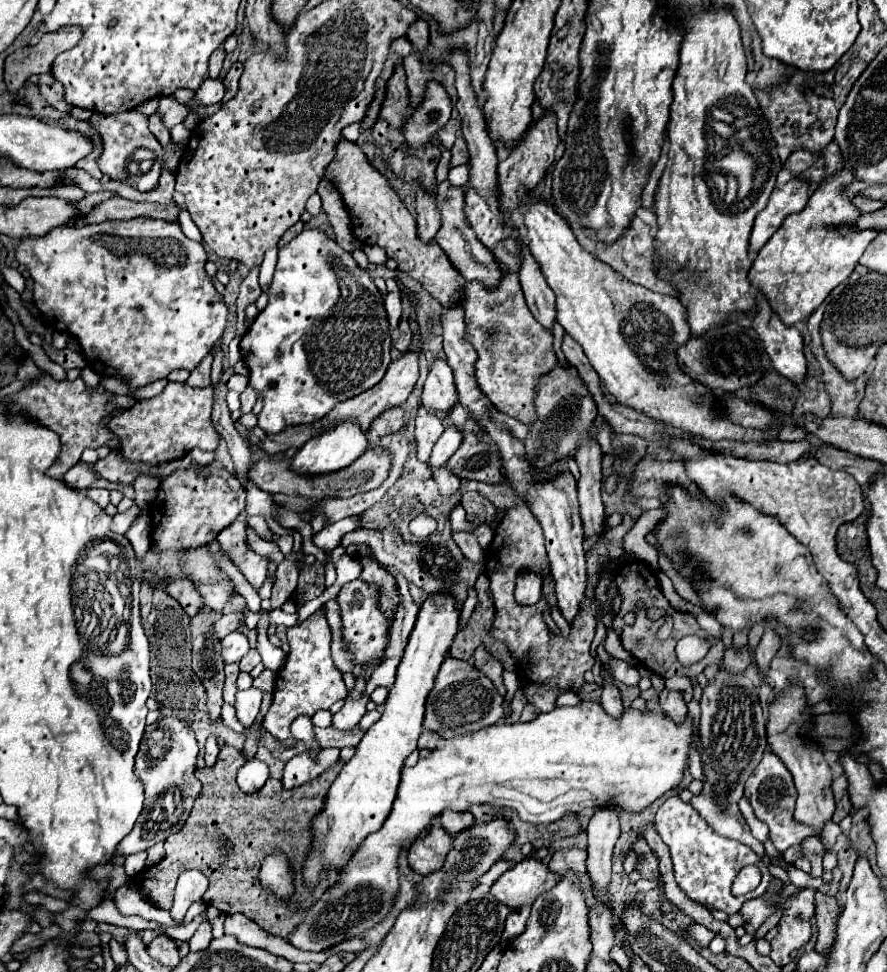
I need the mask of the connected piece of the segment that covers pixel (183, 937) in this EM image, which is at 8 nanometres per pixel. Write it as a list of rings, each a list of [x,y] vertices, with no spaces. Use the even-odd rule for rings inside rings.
[[[205,913],[197,915],[192,922],[187,925],[180,926],[161,926],[163,930],[165,930],[165,934],[167,936],[171,936],[171,938],[175,938],[175,940],[179,940],[179,942],[189,941],[189,939],[196,932],[196,929],[203,922],[208,922],[208,919]]]

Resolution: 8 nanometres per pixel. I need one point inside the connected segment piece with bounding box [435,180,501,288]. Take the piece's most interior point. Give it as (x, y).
(473, 260)

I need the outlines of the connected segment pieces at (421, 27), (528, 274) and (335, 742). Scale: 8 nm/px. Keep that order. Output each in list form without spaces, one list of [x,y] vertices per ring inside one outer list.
[[[417,20],[409,32],[407,32],[407,38],[411,40],[411,44],[417,48],[417,50],[427,50],[431,48],[431,40],[429,40],[429,22],[427,20]]]
[[[521,242],[521,252],[523,252],[523,260],[519,268],[519,282],[527,306],[545,328],[551,328],[555,320],[555,294],[543,280],[543,272],[539,272],[539,264],[535,262],[535,258],[531,256],[529,248],[523,242]]]
[[[313,726],[315,740],[321,748],[343,748],[343,746],[357,746],[363,738],[363,732],[355,726],[349,732],[339,732],[335,728],[317,728]]]

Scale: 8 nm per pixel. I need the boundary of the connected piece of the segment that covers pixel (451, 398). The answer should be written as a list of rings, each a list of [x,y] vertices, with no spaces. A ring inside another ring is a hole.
[[[435,358],[423,388],[423,406],[437,418],[443,418],[447,410],[457,402],[457,392],[451,376],[451,366],[443,358]]]

